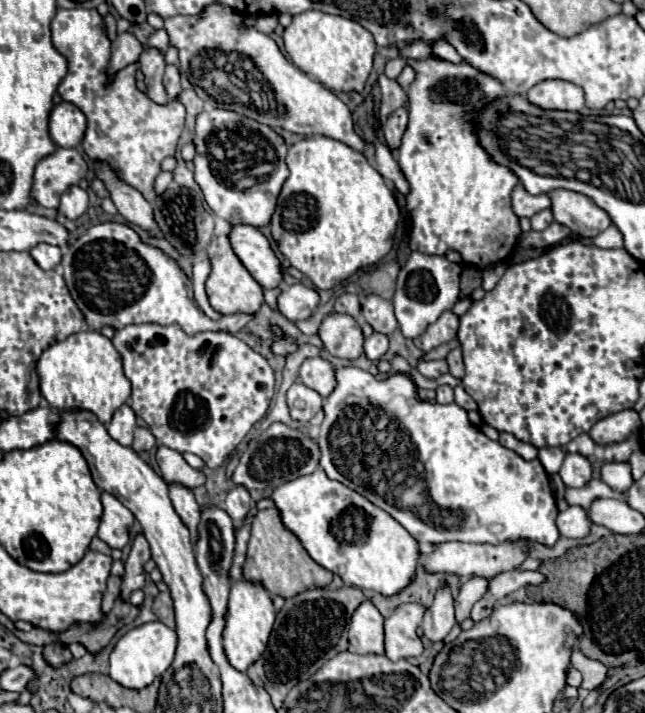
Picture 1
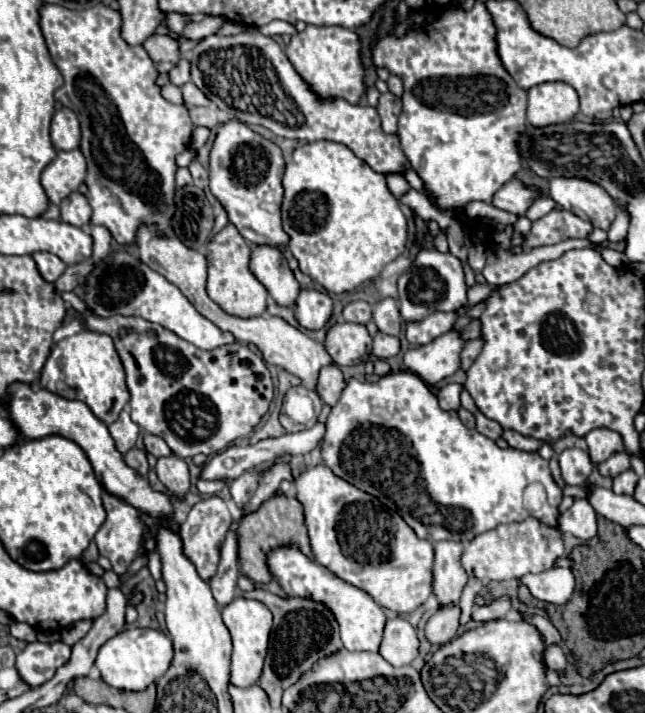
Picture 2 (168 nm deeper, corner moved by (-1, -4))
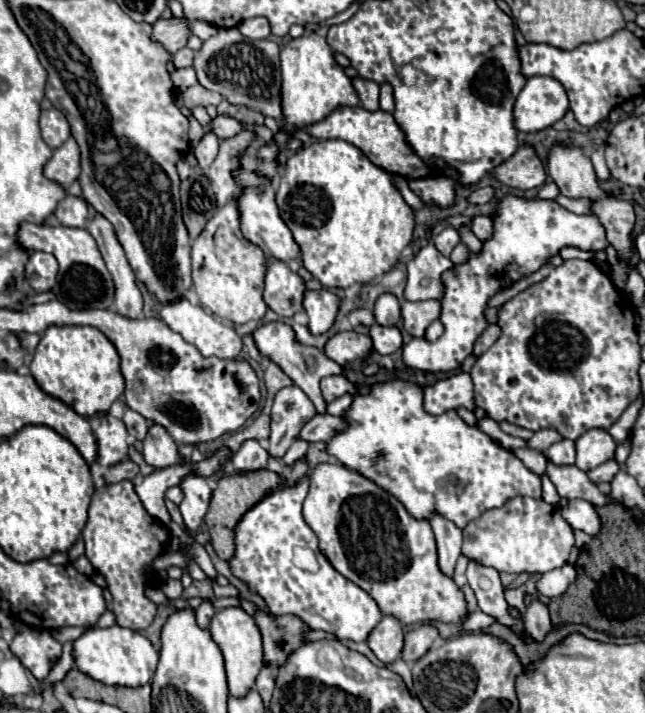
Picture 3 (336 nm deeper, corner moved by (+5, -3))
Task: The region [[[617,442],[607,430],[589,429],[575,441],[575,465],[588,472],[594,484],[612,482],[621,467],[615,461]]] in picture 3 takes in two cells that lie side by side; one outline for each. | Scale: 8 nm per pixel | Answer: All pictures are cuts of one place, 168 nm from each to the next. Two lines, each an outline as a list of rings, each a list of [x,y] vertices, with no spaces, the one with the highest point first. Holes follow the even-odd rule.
[[[589,429],[575,441],[576,467],[590,471],[609,459],[615,459],[617,444],[607,430]]]
[[[609,459],[609,461],[605,461],[605,463],[601,463],[595,469],[590,469],[587,472],[588,478],[598,485],[601,482],[612,482],[613,477],[618,474],[619,470],[621,470],[621,467],[618,466],[615,459]]]

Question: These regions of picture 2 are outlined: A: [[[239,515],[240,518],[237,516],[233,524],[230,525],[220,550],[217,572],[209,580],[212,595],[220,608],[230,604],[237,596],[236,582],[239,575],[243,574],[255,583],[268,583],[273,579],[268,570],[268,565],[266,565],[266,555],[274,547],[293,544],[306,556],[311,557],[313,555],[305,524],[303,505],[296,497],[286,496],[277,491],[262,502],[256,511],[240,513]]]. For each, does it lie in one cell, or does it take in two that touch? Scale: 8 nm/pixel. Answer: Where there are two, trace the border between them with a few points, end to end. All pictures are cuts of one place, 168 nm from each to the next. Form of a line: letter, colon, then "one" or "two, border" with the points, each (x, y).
A: two, border (236, 519), (237, 563), (242, 573)

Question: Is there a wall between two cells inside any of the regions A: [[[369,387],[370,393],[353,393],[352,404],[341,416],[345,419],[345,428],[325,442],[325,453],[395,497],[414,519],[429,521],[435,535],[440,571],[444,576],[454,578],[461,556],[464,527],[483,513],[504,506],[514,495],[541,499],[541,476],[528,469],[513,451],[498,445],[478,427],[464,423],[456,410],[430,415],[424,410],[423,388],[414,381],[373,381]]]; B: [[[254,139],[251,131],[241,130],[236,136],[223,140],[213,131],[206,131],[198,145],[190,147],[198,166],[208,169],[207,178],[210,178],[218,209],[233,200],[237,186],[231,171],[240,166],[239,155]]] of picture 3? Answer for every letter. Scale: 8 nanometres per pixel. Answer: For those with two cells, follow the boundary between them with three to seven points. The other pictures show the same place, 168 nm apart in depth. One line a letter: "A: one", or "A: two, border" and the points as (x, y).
A: two, border (430, 521), (438, 513), (462, 530)
B: two, border (221, 140), (218, 145), (217, 154), (210, 163), (209, 168)

